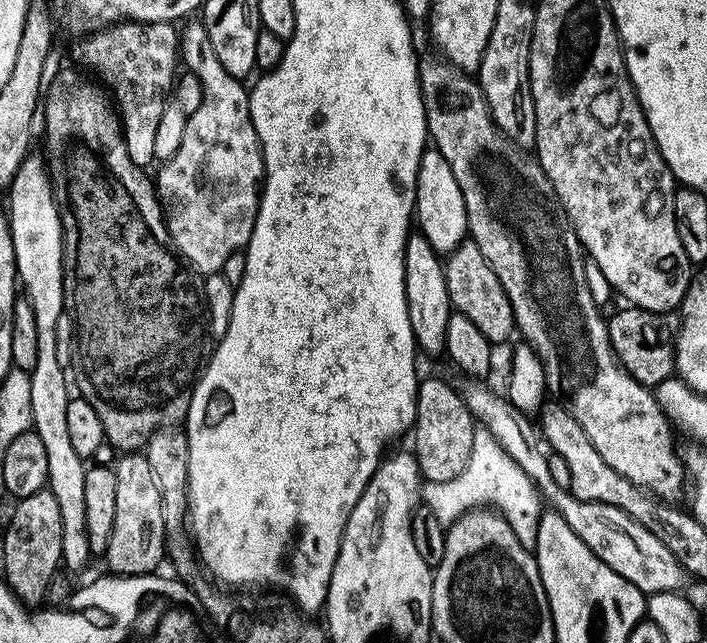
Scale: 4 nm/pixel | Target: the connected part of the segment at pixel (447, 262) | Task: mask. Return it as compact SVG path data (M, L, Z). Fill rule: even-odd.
M466 238L453 252L447 253L443 261L446 274L446 290L450 294L453 309L459 315L470 318L482 334L486 334L493 346L500 346L516 332L514 310L510 306L510 298L506 298L506 290L502 290L502 282L498 282L498 274L490 270L490 262L486 262L482 250L471 238Z

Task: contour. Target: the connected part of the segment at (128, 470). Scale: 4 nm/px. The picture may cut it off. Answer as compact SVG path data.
M139 451L121 455L115 461L114 467L117 504L114 513L114 530L110 530L110 542L103 554L103 559L108 560L107 571L122 576L142 576L155 573L159 569L156 567L162 562L165 563L166 541L162 522L162 494L158 494L158 482L154 478L154 470L150 467L147 455L141 454Z

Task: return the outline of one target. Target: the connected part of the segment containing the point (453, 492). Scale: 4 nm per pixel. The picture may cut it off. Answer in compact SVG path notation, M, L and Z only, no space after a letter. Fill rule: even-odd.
M483 426L477 427L474 434L474 450L470 454L470 462L466 462L466 470L462 470L458 478L450 478L450 482L425 483L422 500L430 510L434 510L438 522L446 526L454 523L464 512L491 506L506 518L506 522L510 522L510 530L514 530L519 540L535 542L538 538L536 486L529 481L522 466L502 450L500 443Z

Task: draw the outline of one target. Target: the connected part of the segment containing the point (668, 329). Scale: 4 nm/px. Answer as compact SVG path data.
M624 306L621 312L607 317L608 337L618 362L645 388L655 389L663 380L672 378L676 371L677 329L668 319L665 313L631 306Z

